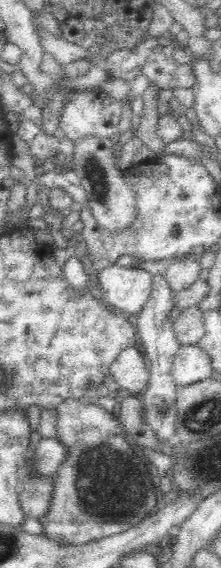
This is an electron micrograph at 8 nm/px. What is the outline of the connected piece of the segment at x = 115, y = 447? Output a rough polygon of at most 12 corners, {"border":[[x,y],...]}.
{"border":[[57,406],[67,444],[42,535],[79,545],[155,511],[114,414]]}

